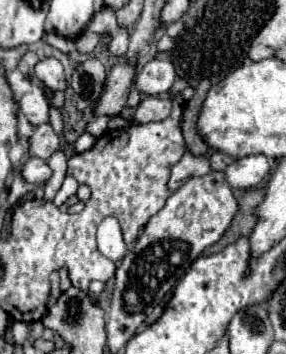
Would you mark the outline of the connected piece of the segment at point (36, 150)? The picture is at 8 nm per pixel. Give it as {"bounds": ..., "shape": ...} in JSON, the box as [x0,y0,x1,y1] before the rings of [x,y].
{"bounds":[29,124,61,160],"shape":[[[41,124],[35,128],[33,136],[29,138],[29,154],[47,160],[55,150],[59,150],[61,140],[51,128],[51,124]]]}

